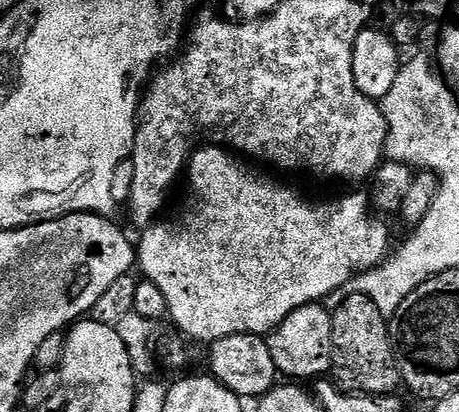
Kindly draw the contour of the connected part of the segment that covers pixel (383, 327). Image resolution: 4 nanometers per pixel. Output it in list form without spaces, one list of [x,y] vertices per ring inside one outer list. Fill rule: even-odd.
[[[349,296],[331,315],[333,344],[331,345],[330,377],[335,385],[351,394],[393,394],[400,389],[401,379],[391,347],[388,319],[377,312],[377,304],[369,296]]]

